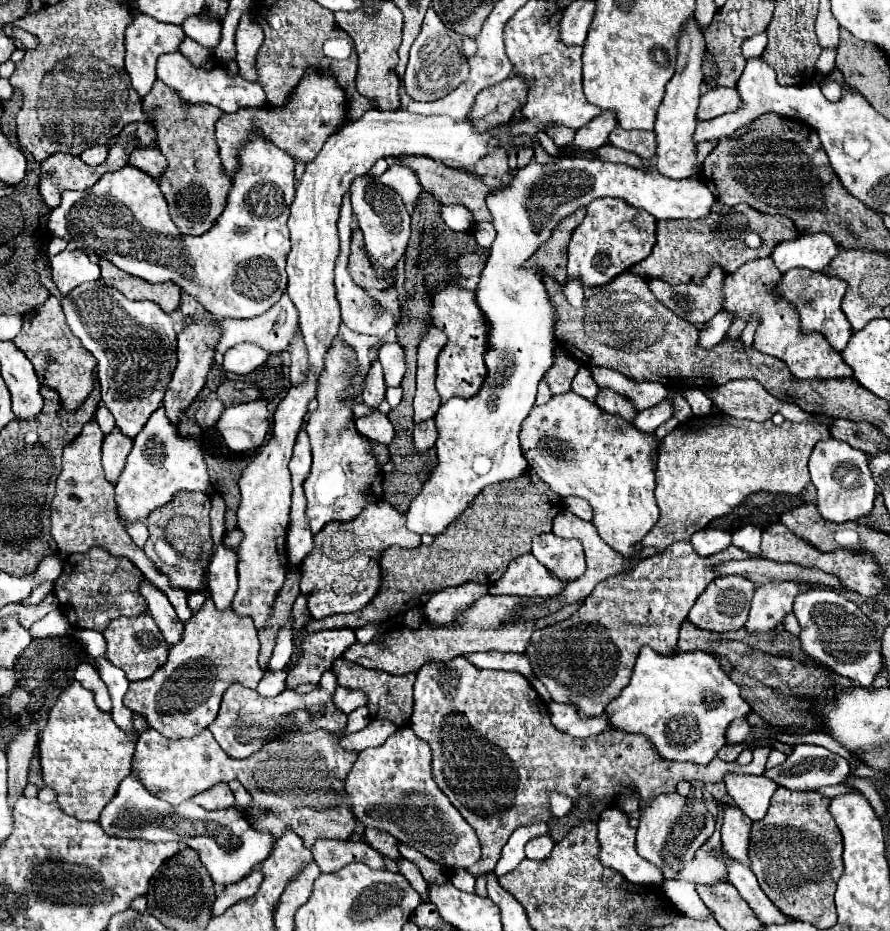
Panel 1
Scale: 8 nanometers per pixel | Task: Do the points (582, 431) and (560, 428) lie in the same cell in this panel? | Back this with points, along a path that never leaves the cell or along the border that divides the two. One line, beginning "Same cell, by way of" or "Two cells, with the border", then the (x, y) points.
Same cell, by way of (574, 435)

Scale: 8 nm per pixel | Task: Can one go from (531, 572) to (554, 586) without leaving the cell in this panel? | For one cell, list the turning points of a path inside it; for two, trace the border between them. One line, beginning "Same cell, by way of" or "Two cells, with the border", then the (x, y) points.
Same cell, by way of (541, 584)

